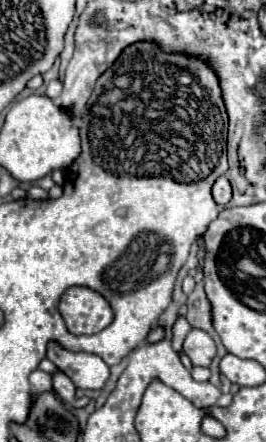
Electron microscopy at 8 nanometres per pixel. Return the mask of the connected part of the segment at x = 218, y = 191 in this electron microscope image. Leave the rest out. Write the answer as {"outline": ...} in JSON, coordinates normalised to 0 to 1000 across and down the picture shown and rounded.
{"outline":[[[846,398],[816,403],[816,412],[801,416],[801,448],[823,466],[846,466],[868,452],[868,416]]]}

